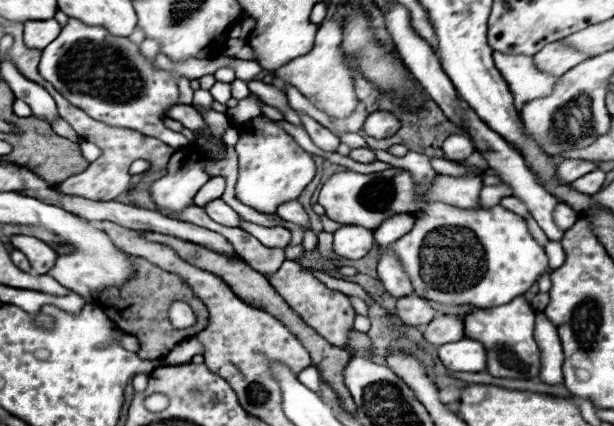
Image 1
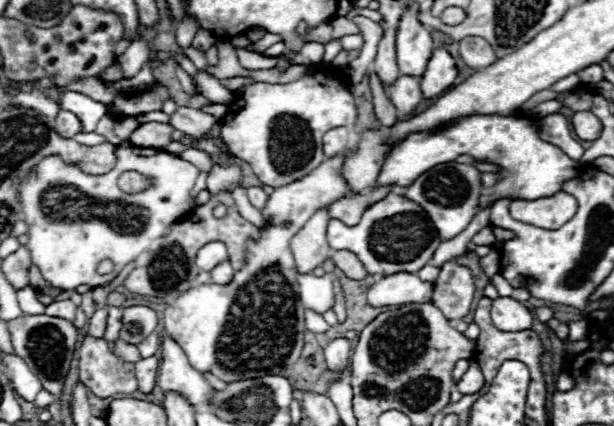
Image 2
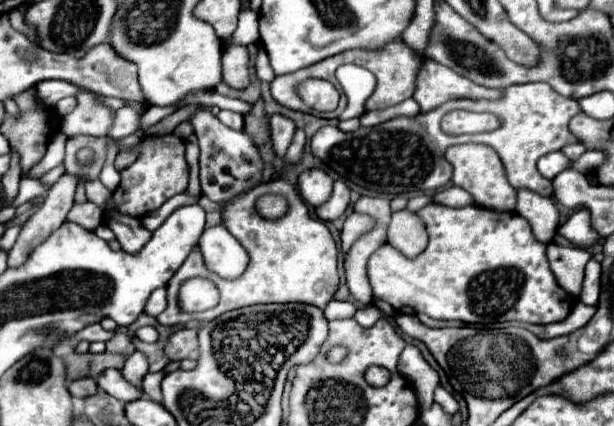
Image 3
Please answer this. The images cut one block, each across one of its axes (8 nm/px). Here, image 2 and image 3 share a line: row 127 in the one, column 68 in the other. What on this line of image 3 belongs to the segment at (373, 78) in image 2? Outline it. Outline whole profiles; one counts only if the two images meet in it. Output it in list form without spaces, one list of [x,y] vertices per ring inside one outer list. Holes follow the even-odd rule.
[[[80,378],[68,384],[70,394],[76,398],[86,398],[90,394],[96,394],[96,380],[94,378]]]

